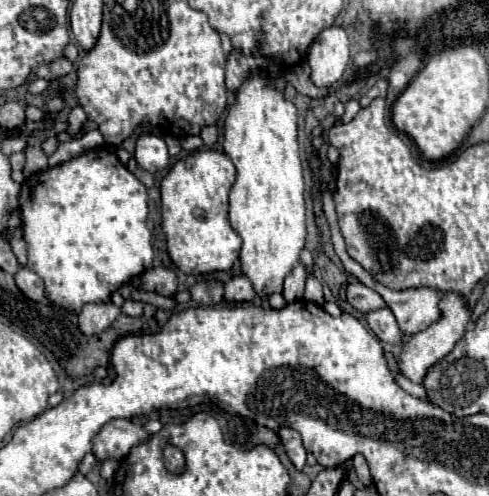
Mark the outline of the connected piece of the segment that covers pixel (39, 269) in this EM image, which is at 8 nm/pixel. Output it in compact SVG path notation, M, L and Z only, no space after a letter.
M107 145L89 149L77 157L67 159L65 163L59 163L55 167L49 167L45 171L39 173L41 181L31 189L29 193L29 179L23 183L21 193L19 193L19 209L23 213L23 241L27 243L27 267L31 271L35 271L43 283L45 283L45 297L57 305L57 307L65 307L65 311L75 311L79 313L83 309L83 305L87 303L107 303L107 299L113 295L113 291L117 291L119 287L123 287L125 283L133 281L137 275L141 275L143 271L151 269L153 263L153 243L151 243L151 231L147 229L147 189L145 185L125 169L125 165L117 159L115 151L111 151Z

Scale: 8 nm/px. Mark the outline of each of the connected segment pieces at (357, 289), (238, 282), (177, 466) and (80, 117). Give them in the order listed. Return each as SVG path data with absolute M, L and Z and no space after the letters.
M349 283L347 285L347 301L355 309L359 309L361 313L385 307L385 301L375 291L371 291L369 287L365 287L363 283Z
M237 275L225 285L225 299L227 301L241 303L241 301L253 301L253 297L255 297L253 285L245 275Z
M167 445L163 455L165 455L165 467L167 467L169 473L177 475L177 473L181 473L185 469L185 457L183 457L181 449L177 449L173 445Z
M75 107L75 109L69 113L69 133L77 133L85 121L87 121L85 111L83 111L81 107Z

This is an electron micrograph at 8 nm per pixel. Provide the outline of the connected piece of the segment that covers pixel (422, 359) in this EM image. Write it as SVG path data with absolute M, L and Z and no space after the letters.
M455 291L443 293L443 297L439 301L439 311L441 311L441 319L439 321L435 321L433 325L429 325L425 331L409 337L405 341L405 345L403 345L399 367L401 367L403 375L409 377L413 383L421 383L423 377L425 377L425 373L427 373L427 369L431 365L435 365L441 357L445 357L455 347L455 343L463 337L467 323L471 321L471 307Z

